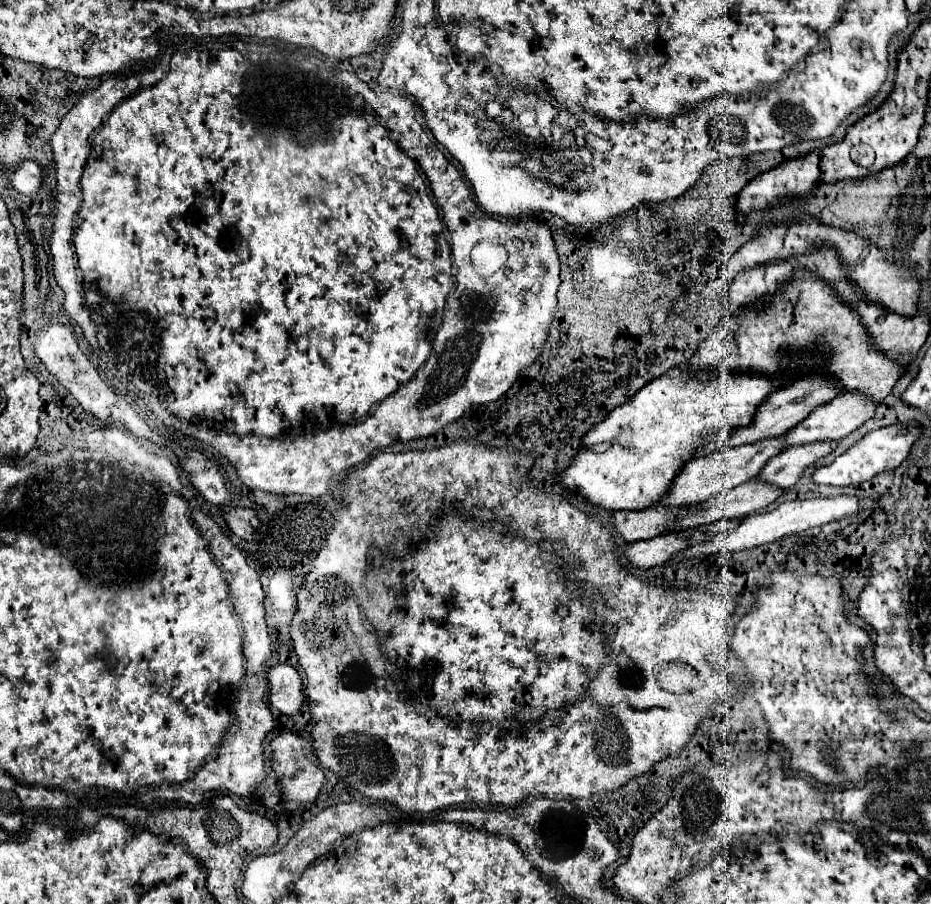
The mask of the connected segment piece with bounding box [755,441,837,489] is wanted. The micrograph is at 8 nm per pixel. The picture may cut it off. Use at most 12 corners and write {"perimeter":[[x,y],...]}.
{"perimeter":[[837,443],[789,447],[771,457],[757,481],[789,489]]}

